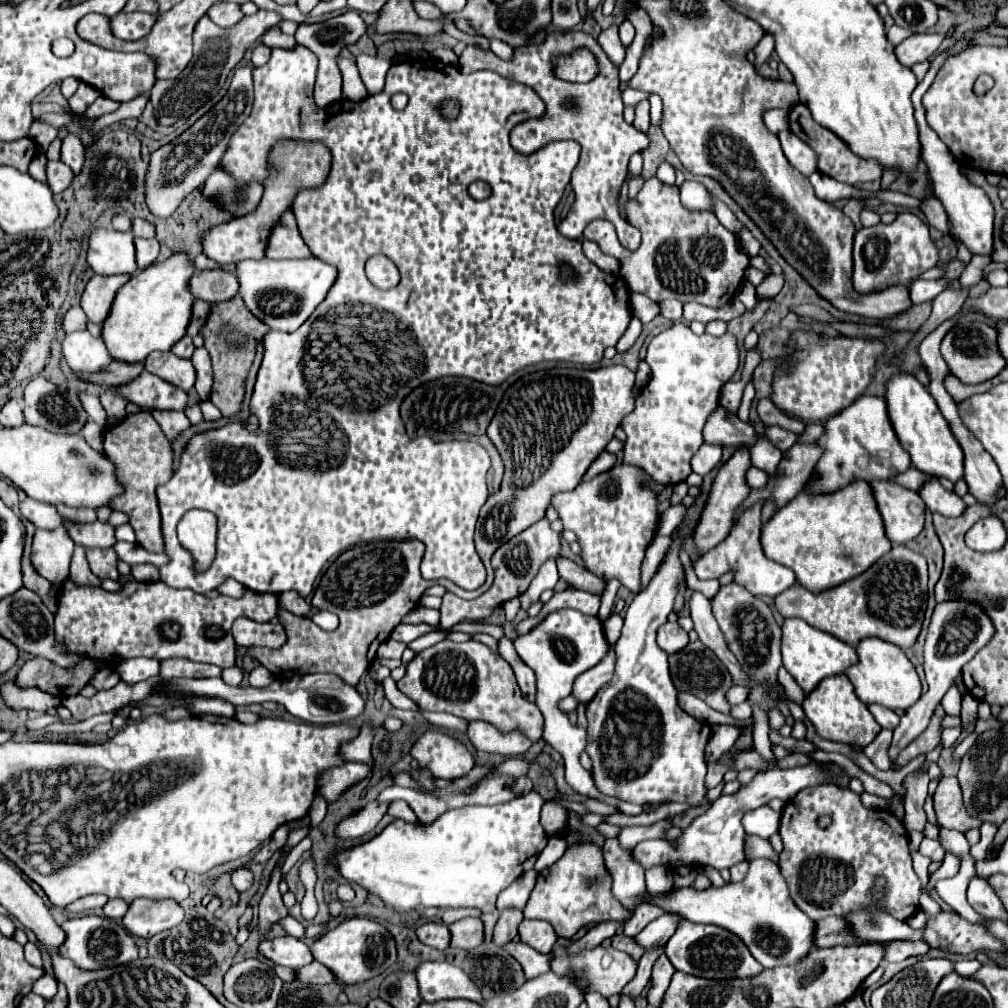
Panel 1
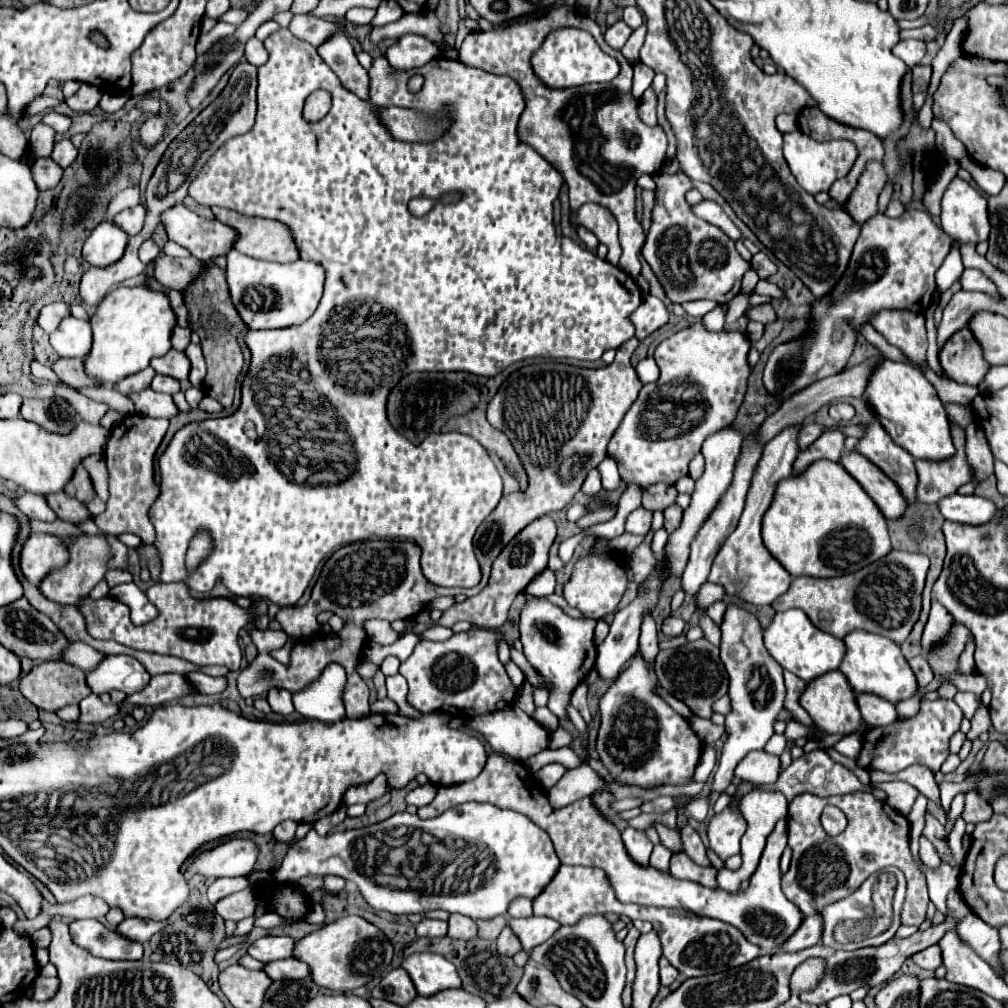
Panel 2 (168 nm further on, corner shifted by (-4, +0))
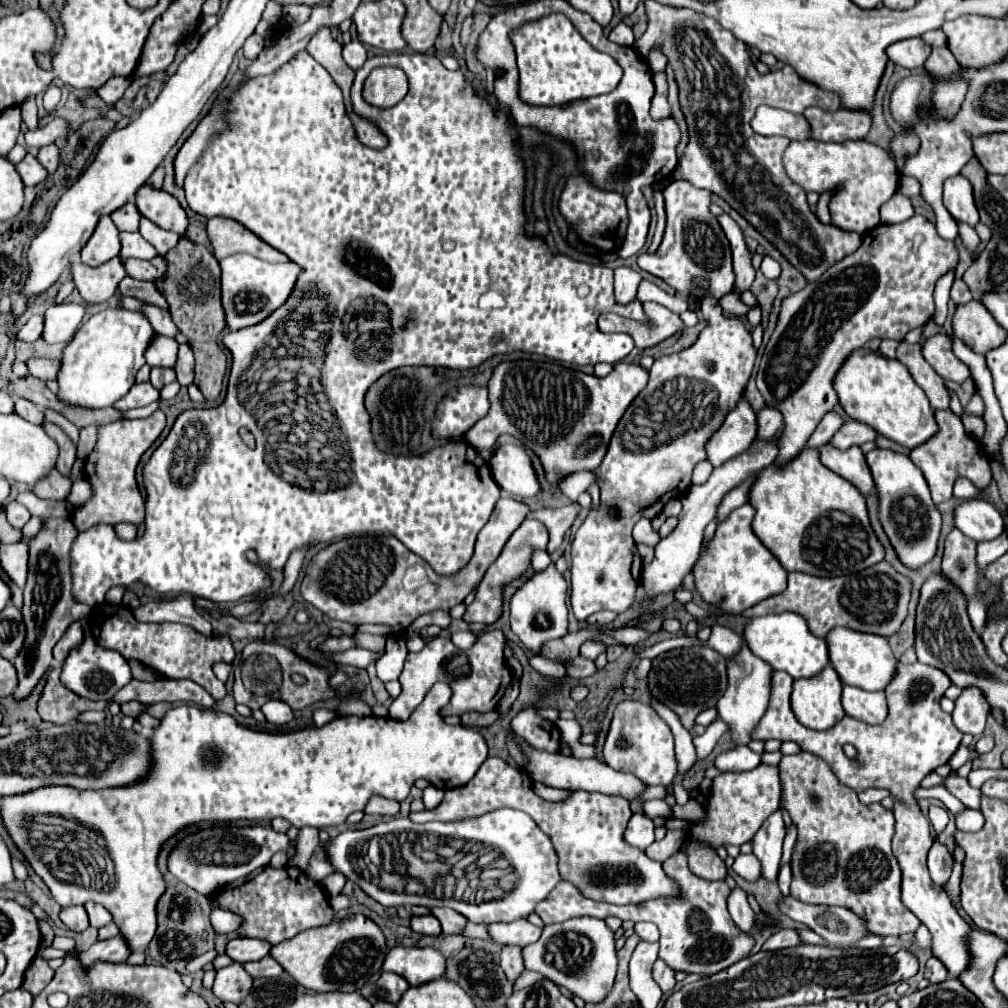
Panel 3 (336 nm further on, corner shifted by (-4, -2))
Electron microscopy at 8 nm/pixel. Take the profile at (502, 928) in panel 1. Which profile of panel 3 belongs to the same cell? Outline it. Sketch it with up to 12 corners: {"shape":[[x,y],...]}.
{"shape":[[503,947],[501,967],[511,983],[523,973],[521,949]]}

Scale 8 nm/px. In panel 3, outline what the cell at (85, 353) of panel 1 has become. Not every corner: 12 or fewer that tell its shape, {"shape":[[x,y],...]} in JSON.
{"shape":[[79,303],[45,311],[43,339],[67,343],[85,315]]}

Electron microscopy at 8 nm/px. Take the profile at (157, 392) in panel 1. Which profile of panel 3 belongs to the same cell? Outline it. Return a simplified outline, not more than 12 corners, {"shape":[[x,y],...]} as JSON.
{"shape":[[151,367],[151,383],[155,389],[175,381],[171,367]]}

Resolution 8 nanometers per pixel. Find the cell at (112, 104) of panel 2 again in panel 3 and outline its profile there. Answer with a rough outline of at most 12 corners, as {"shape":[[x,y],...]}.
{"shape":[[111,77],[97,93],[107,105],[123,97],[129,77]]}

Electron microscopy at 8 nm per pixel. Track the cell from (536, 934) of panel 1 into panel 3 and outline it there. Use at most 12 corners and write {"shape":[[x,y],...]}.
{"shape":[[527,919],[489,923],[499,945],[529,945],[541,929]]}

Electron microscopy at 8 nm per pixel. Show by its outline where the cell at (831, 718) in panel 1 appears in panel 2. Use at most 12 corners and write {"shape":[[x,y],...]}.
{"shape":[[841,671],[807,683],[799,701],[825,733],[859,733],[855,691]]}

